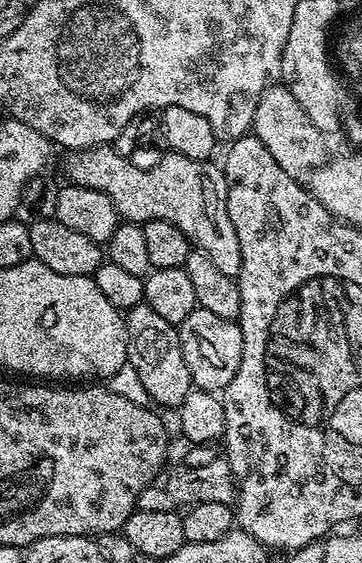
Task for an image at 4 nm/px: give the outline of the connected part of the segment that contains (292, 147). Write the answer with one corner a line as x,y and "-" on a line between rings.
282,84
269,85
260,96
251,130
267,150
270,150
275,162
279,163
289,177
302,179
314,168
320,167
328,157
326,135
311,122
303,106
300,106
295,96

